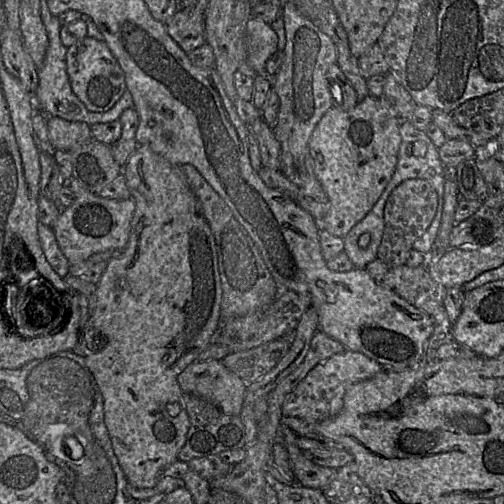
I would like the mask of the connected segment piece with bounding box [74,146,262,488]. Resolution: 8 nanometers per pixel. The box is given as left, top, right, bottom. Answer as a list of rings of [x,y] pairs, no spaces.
[[[148,146],[139,147],[122,167],[122,176],[135,202],[136,208],[131,221],[131,230],[127,245],[122,253],[109,261],[103,275],[96,283],[96,293],[93,303],[88,308],[88,319],[82,327],[75,353],[84,356],[84,361],[94,377],[98,391],[103,400],[103,422],[112,442],[113,451],[129,484],[137,488],[152,488],[162,475],[162,470],[178,460],[178,453],[184,446],[190,427],[188,414],[184,403],[184,393],[177,381],[178,375],[191,363],[200,359],[200,346],[207,345],[215,331],[218,337],[234,337],[246,340],[252,337],[258,327],[262,312],[247,316],[222,319],[222,284],[221,284],[221,251],[219,239],[213,233],[206,216],[207,206],[196,196],[182,169],[160,155],[153,152]]]

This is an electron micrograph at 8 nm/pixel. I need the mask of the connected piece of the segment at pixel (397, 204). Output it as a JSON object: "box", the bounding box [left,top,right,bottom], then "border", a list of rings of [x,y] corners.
{"box":[377,179,438,266],"border":[[[408,179],[396,186],[384,206],[384,232],[377,251],[377,259],[389,266],[407,263],[415,240],[429,228],[438,207],[438,194],[424,179]]]}

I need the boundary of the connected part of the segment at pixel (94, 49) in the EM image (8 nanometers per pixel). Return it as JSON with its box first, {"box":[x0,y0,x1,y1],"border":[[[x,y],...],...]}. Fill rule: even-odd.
{"box":[66,37,127,111],"border":[[[86,37],[68,47],[66,70],[74,94],[89,111],[110,110],[127,91],[124,72],[101,38]]]}

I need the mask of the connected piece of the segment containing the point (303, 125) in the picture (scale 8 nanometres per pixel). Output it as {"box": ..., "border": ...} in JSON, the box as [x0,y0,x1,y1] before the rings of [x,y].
{"box":[272,1,338,223],"border":[[[284,1],[280,17],[284,22],[286,45],[283,50],[284,59],[278,72],[274,75],[275,84],[272,88],[272,91],[279,97],[277,121],[272,129],[280,144],[280,170],[297,187],[296,203],[318,223],[321,223],[328,209],[328,197],[314,173],[309,140],[323,115],[333,107],[328,70],[332,65],[338,65],[338,50],[331,36],[321,31],[311,20],[303,16],[293,2]]]}

